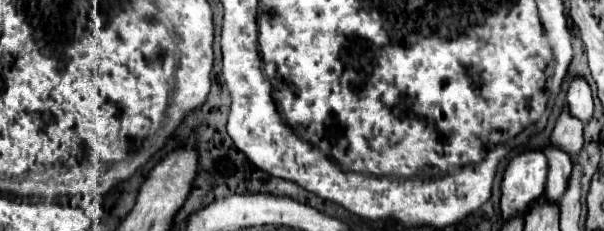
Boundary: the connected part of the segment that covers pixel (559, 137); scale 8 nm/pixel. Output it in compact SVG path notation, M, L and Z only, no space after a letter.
M563 106L553 134L551 134L551 142L555 146L559 146L561 150L565 150L567 154L579 154L583 148L583 122L575 116L571 116L569 106Z

